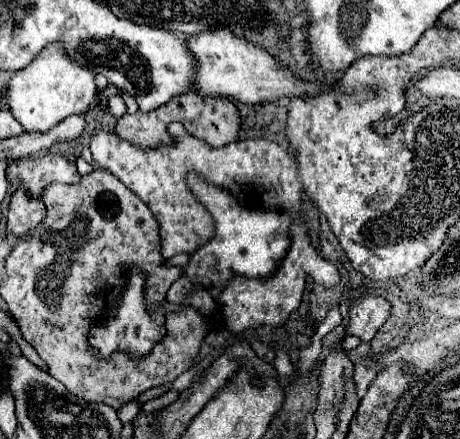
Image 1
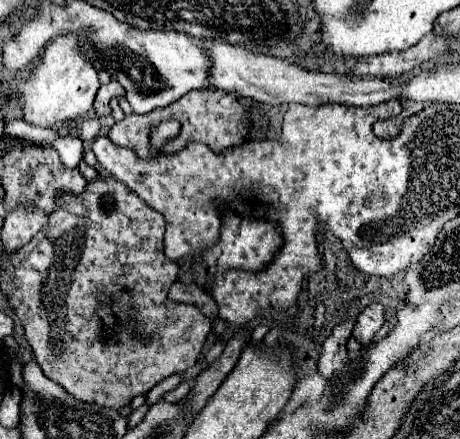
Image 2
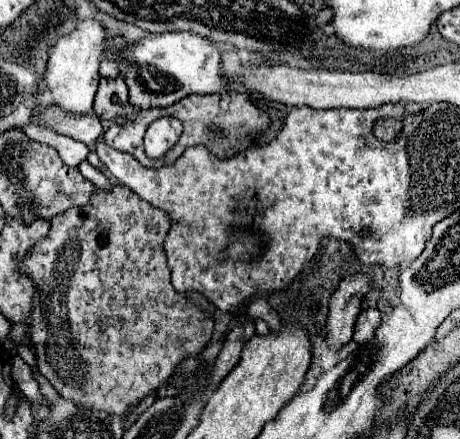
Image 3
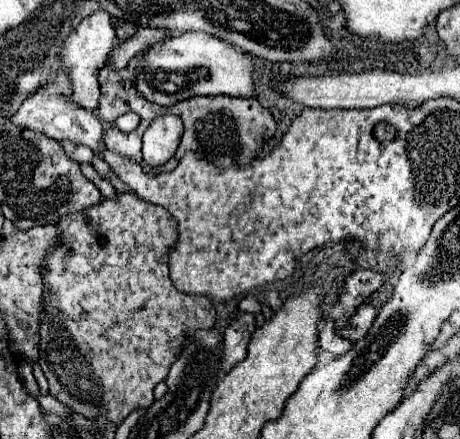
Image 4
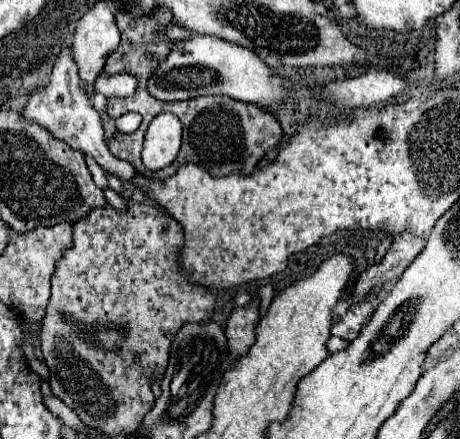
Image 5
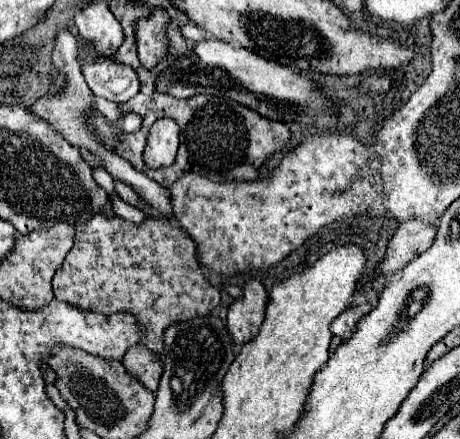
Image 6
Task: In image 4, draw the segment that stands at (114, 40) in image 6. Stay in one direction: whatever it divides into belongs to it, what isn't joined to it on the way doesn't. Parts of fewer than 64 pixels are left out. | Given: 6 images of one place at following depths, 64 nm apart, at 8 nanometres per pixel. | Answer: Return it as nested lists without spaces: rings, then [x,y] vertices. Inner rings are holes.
[[[98,10],[96,14],[84,18],[78,24],[78,30],[74,30],[60,48],[60,68],[68,68],[68,76],[72,76],[72,100],[80,104],[82,108],[96,110],[100,88],[98,88],[98,72],[108,60],[108,52],[114,46],[116,30],[110,26],[110,16],[104,10]]]

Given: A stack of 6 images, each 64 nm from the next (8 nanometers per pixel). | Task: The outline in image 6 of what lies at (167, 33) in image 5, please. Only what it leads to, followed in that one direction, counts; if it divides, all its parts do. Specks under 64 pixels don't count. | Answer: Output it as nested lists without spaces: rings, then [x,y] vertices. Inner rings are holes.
[[[187,24],[179,28],[181,34],[192,42],[200,42],[205,39],[205,32],[195,24]]]

